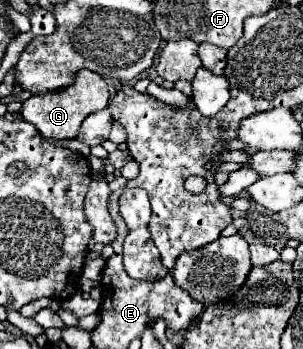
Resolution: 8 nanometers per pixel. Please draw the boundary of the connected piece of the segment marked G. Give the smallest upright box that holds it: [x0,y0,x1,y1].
[20,68,110,140]

